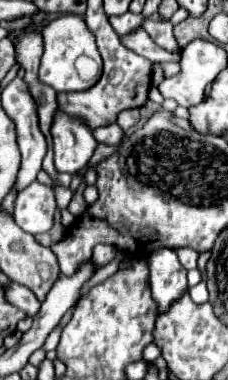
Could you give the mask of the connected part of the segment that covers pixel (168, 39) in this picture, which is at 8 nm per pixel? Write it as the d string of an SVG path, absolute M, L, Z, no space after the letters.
M145 20L143 22L143 30L151 36L151 40L165 48L165 50L171 50L171 52L177 52L179 46L175 42L175 36L173 36L173 24L171 22L153 22L153 20Z

